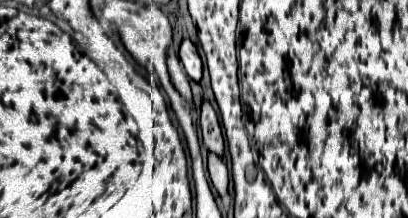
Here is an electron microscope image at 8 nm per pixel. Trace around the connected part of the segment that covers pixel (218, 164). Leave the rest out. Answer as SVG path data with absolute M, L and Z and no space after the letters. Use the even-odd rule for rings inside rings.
M207 153L207 163L209 163L209 175L211 175L215 189L219 191L219 195L225 195L227 185L229 185L229 173L227 173L225 161L215 153Z

